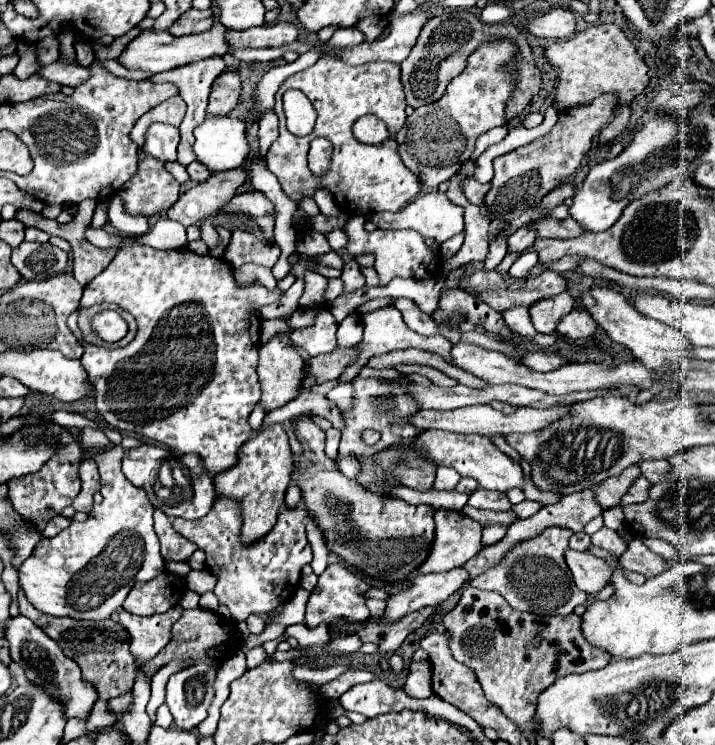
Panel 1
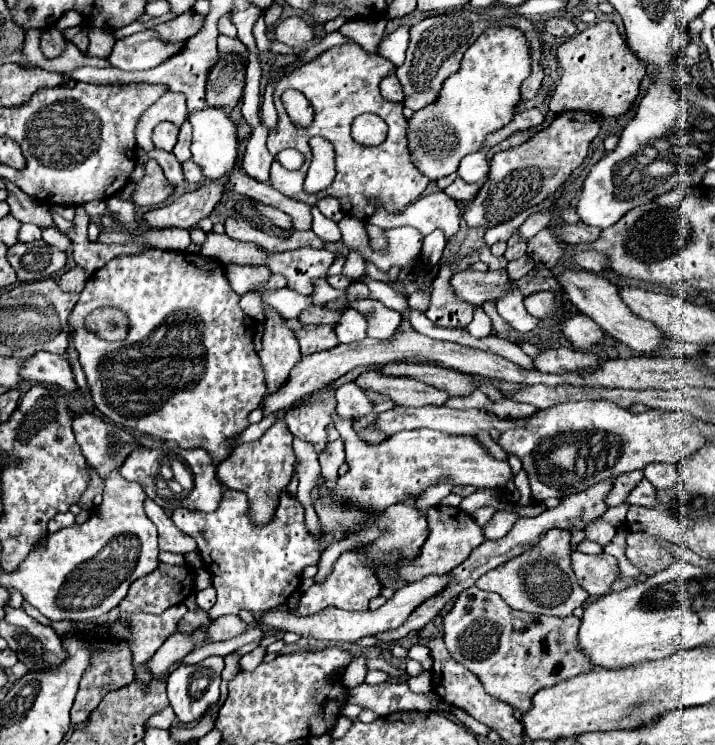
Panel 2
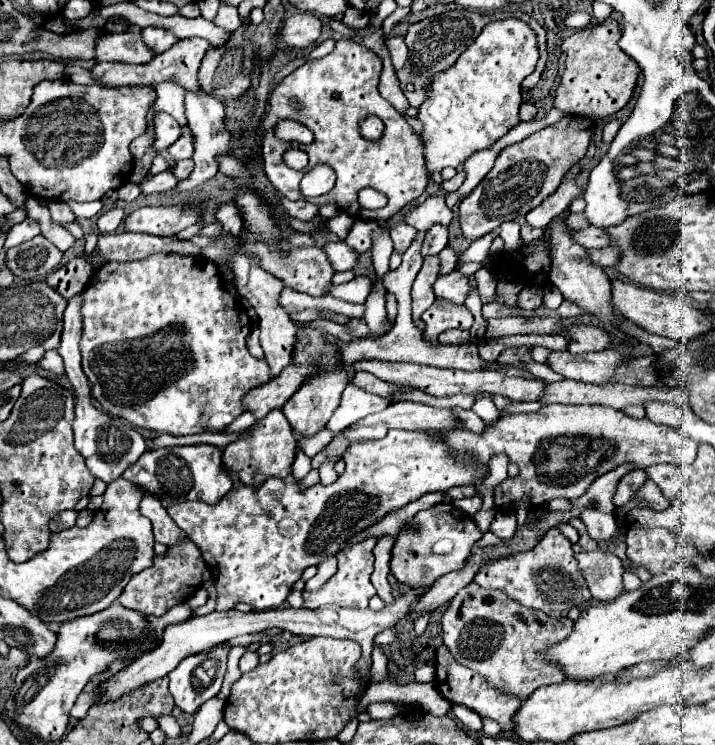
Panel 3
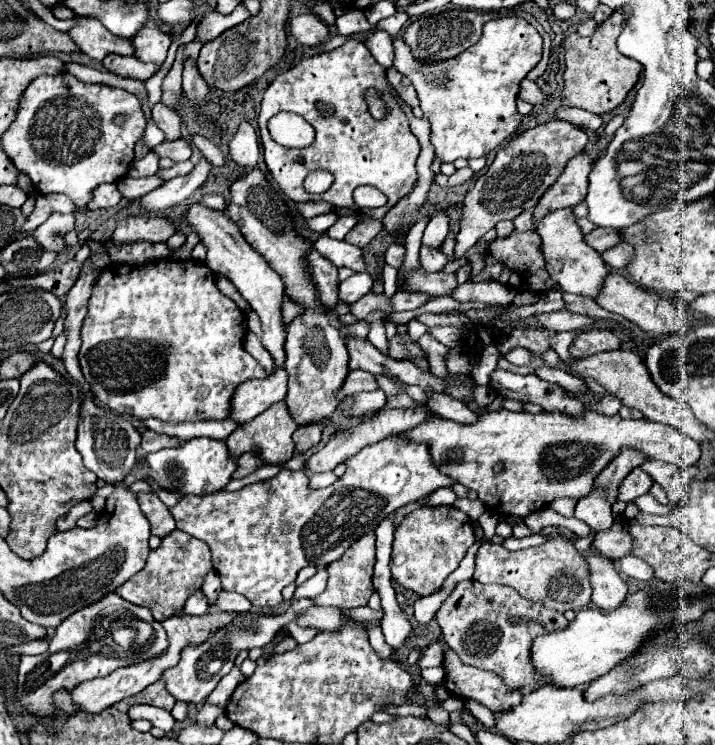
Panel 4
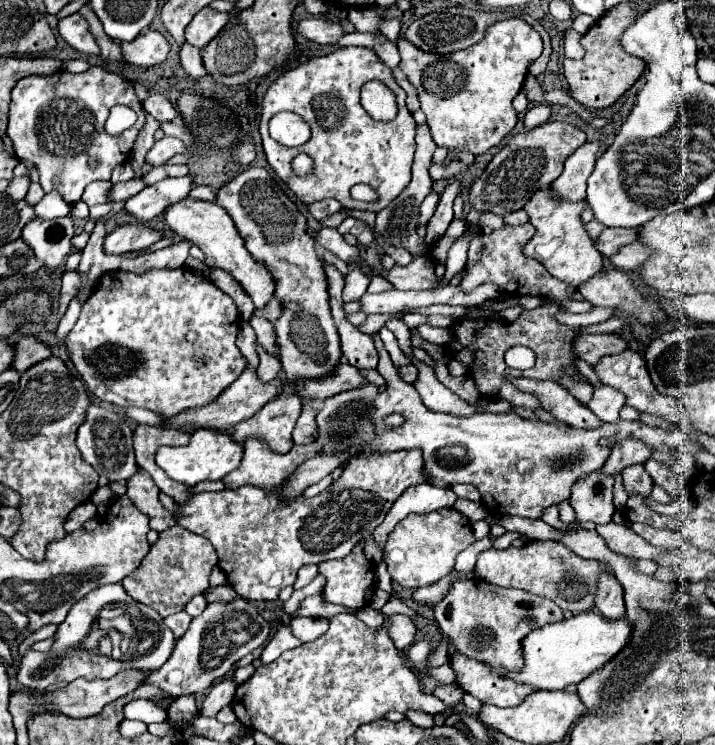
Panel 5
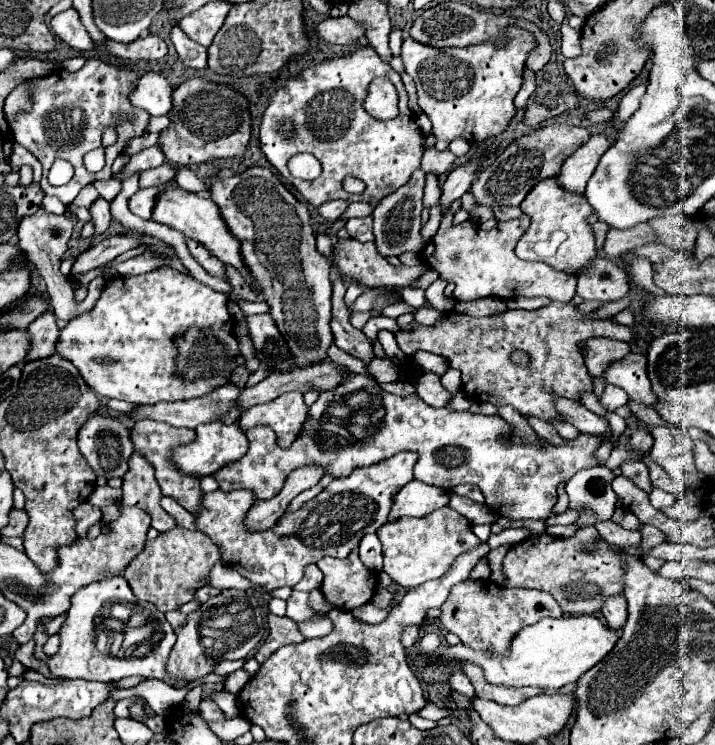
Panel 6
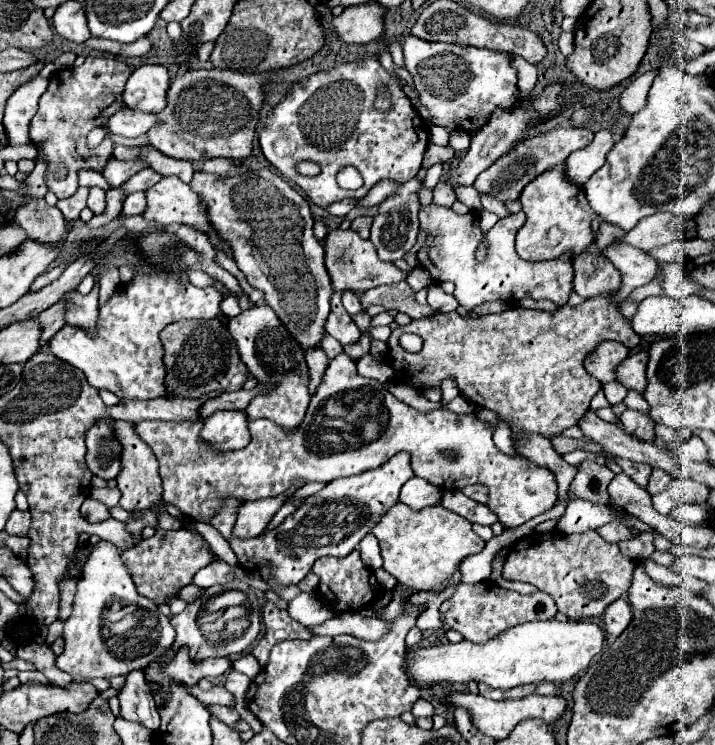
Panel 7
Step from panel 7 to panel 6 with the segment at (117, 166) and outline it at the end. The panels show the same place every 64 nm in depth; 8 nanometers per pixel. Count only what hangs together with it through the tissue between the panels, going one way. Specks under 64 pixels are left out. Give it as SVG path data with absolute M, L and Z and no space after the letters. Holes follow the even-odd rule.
M154 144L152 148L146 148L138 154L134 154L130 158L130 162L126 164L126 170L124 170L124 176L122 178L128 178L132 176L134 172L144 172L148 168L156 168L156 166L162 166L166 162L166 156L162 152L162 148L158 144Z

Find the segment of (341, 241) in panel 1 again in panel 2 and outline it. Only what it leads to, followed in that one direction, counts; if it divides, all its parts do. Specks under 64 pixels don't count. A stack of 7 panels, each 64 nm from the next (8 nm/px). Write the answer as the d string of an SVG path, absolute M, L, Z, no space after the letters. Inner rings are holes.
M310 206L310 212L314 216L314 222L312 222L312 230L324 240L324 242L338 242L340 240L340 230L338 226L328 220L326 216L322 216L322 212L316 208L316 206Z

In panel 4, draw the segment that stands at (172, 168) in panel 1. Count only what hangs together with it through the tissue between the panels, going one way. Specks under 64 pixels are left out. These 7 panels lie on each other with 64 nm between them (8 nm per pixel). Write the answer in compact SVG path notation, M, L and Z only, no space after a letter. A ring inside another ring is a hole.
M126 176L124 180L118 182L118 190L120 190L124 200L138 200L148 190L152 192L152 190L156 190L164 182L166 180L162 180L160 176L146 176L146 178L130 178L130 176Z

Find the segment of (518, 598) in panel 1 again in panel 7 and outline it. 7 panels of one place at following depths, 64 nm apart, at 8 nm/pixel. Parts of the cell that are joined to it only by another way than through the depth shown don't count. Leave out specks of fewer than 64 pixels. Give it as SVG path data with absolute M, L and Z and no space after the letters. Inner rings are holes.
M592 530L582 532L582 534L562 534L562 532L538 534L538 532L534 532L534 534L530 534L530 536L526 536L526 538L514 542L514 544L508 548L508 556L506 556L506 564L504 564L504 578L516 580L516 582L528 582L528 584L536 586L538 590L550 594L550 596L554 598L558 610L560 610L562 614L566 614L570 620L584 620L584 618L596 618L596 616L600 616L608 604L612 604L614 600L618 600L620 596L624 596L624 594L628 592L628 588L630 588L630 584L632 584L632 570L634 570L634 566L636 566L636 562L630 560L630 558L626 558L626 556L618 550L618 544L608 544L604 538L600 538L600 536L598 536L596 532L592 532Z

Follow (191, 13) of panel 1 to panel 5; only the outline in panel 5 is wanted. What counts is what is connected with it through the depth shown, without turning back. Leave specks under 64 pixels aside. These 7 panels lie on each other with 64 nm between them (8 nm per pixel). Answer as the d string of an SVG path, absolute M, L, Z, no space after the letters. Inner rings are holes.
M146 30L132 42L120 44L124 58L134 66L156 66L166 60L168 54L168 40L156 32Z

